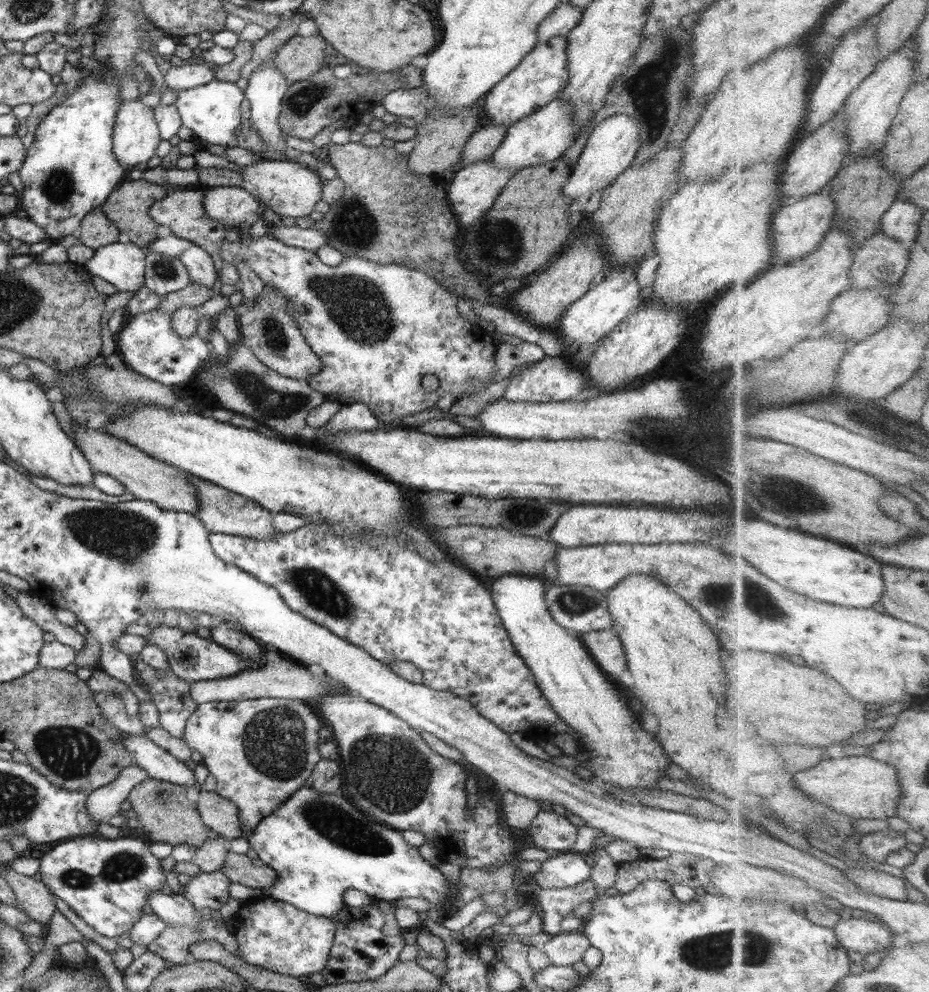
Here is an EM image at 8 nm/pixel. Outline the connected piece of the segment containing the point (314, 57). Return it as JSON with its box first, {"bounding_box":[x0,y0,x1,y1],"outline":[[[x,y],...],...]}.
{"bounding_box":[273,36,330,83],"outline":[[[294,36],[278,45],[273,60],[275,67],[290,83],[308,78],[326,65],[330,45],[322,36]]]}

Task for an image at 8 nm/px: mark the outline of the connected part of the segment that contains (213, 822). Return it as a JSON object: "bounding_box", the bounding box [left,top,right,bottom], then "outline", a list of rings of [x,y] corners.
{"bounding_box":[195,790,242,840],"outline":[[[201,790],[195,809],[201,815],[201,821],[214,834],[229,840],[242,836],[238,807],[215,791]]]}

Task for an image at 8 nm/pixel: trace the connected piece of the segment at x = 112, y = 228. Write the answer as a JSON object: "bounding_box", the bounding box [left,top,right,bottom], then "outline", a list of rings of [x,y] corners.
{"bounding_box":[77,207,123,250],"outline":[[[100,207],[86,214],[77,235],[78,240],[84,246],[90,246],[94,250],[123,239],[118,227],[103,213]]]}

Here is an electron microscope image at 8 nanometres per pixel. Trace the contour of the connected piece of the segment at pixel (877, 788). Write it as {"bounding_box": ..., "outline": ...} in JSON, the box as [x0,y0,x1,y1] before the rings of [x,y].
{"bounding_box":[795,755,903,820],"outline":[[[868,755],[841,757],[822,761],[817,767],[799,772],[795,775],[798,786],[806,794],[828,808],[848,816],[887,820],[898,816],[903,788],[901,777],[896,766],[889,762],[880,762]]]}

